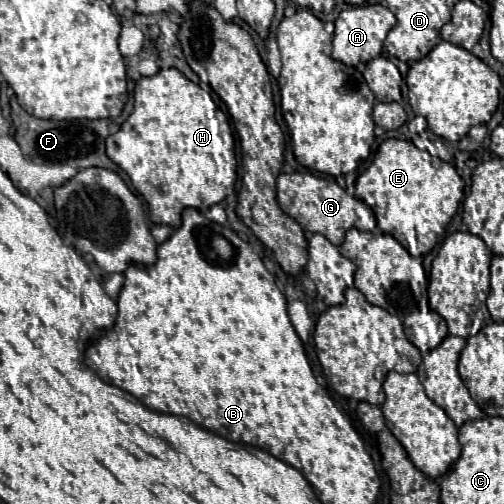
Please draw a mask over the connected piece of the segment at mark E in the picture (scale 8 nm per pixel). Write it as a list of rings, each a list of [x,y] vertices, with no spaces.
[[[386,139],[378,147],[370,167],[362,175],[358,175],[356,197],[362,199],[366,205],[370,205],[370,209],[374,211],[374,215],[376,215],[374,233],[378,231],[378,233],[392,235],[394,239],[398,239],[402,243],[402,247],[406,247],[410,251],[412,257],[420,257],[420,255],[430,253],[436,247],[436,243],[444,237],[446,225],[450,223],[450,219],[458,211],[460,201],[464,197],[464,181],[460,179],[460,175],[456,173],[452,163],[446,163],[437,157],[436,163],[434,163],[434,159],[428,151],[418,149],[410,141]]]

